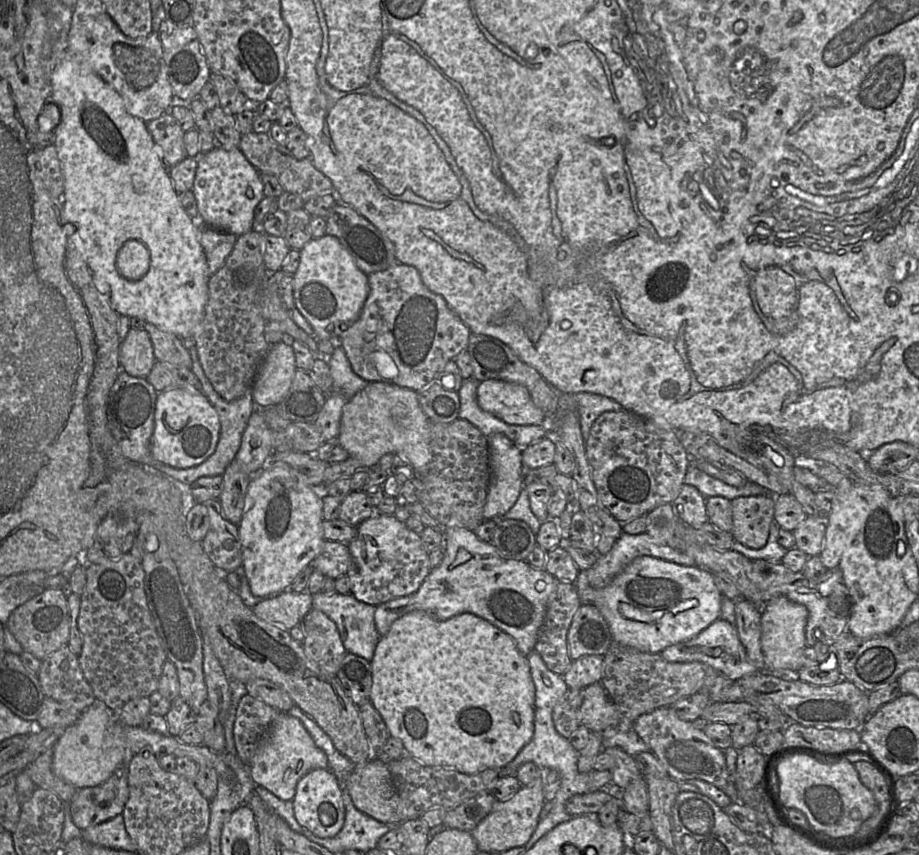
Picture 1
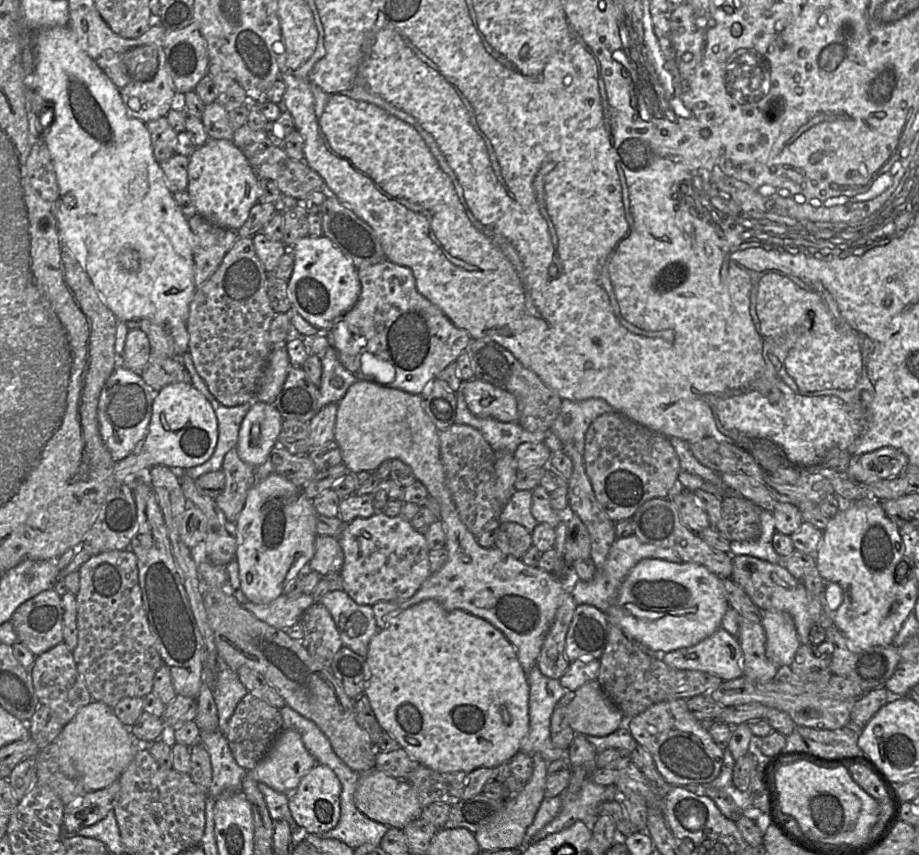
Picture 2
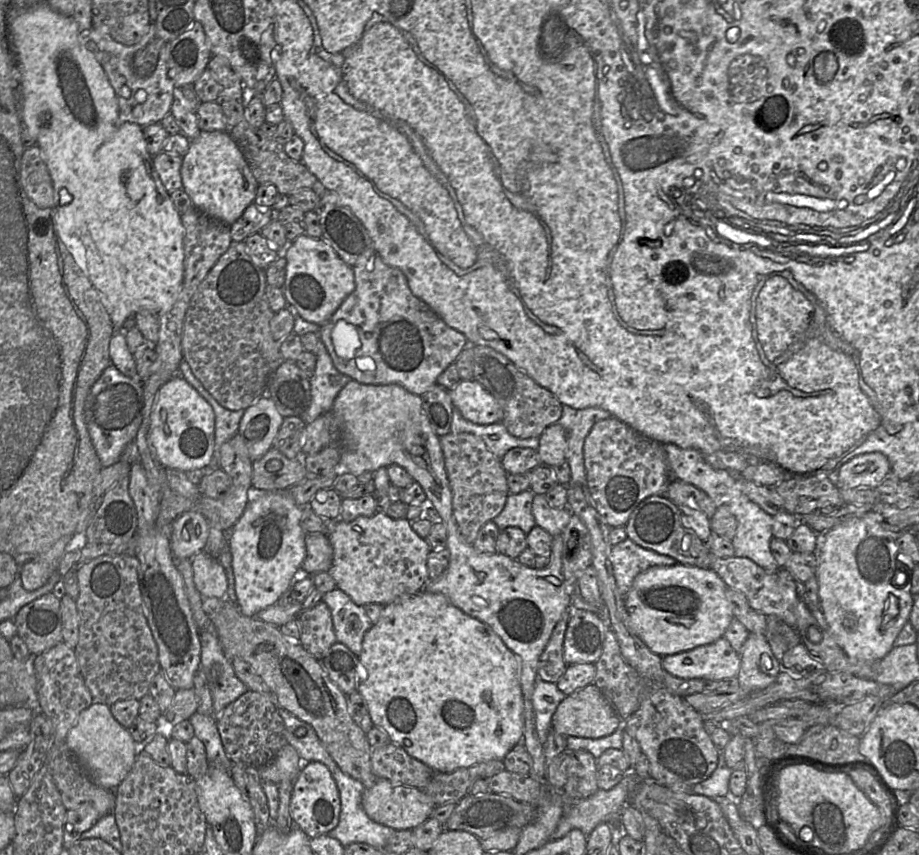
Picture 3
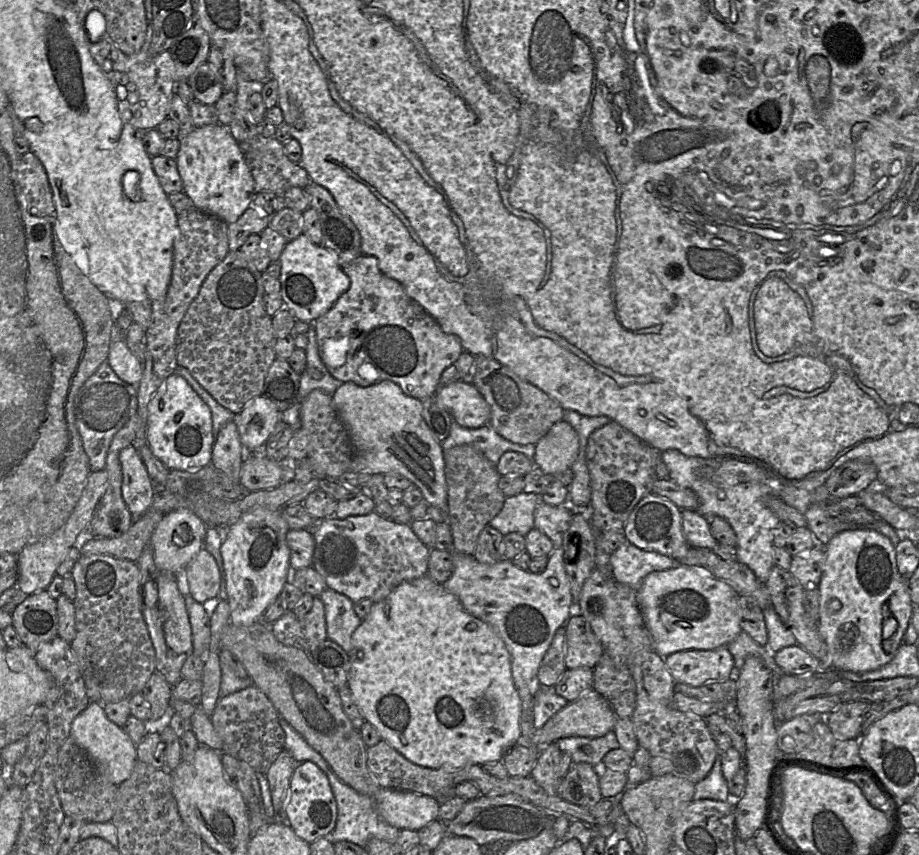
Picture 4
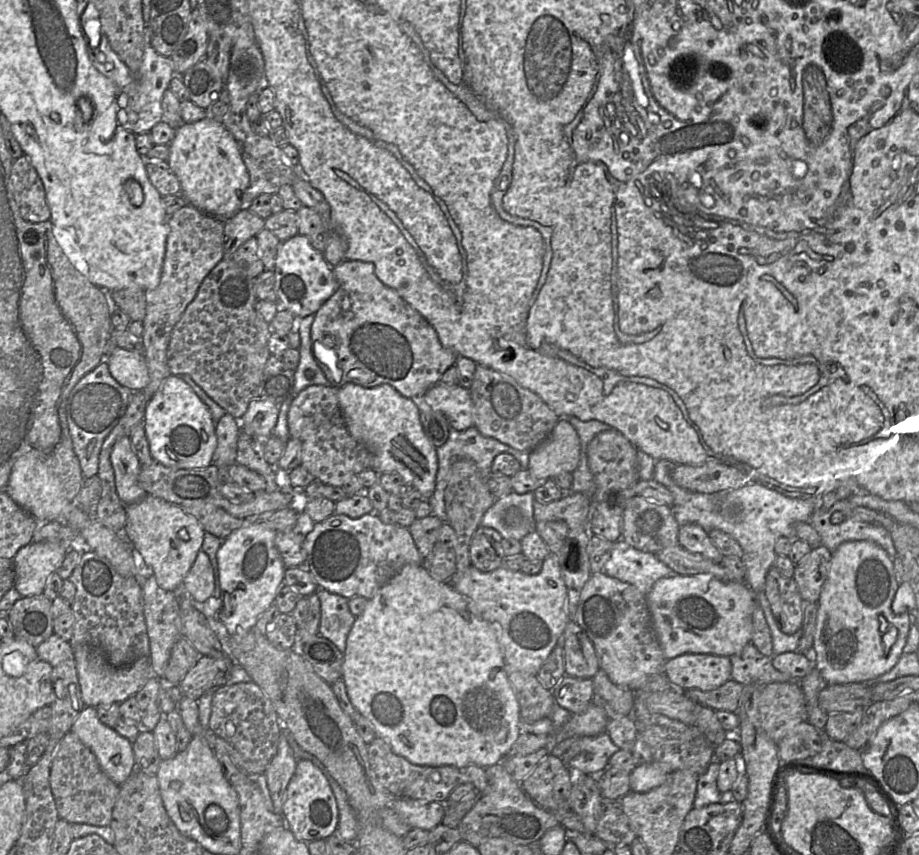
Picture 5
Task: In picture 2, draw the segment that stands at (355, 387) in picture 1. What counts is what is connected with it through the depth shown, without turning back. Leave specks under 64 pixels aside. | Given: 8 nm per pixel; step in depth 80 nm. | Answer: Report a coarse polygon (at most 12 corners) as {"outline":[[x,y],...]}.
{"outline":[[329,346],[320,357],[318,408],[357,382]]}

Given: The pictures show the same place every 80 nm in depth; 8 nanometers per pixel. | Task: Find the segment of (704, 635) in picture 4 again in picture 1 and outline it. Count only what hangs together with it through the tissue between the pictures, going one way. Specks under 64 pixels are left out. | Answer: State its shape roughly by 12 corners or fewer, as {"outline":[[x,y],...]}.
{"outline":[[639,556],[593,590],[614,642],[660,654],[719,619],[708,570]]}

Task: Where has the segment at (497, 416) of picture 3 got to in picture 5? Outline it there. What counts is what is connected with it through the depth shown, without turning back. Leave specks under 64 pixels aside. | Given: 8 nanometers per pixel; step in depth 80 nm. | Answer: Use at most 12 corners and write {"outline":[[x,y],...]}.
{"outline":[[440,381],[422,396],[451,428],[474,425],[470,390]]}

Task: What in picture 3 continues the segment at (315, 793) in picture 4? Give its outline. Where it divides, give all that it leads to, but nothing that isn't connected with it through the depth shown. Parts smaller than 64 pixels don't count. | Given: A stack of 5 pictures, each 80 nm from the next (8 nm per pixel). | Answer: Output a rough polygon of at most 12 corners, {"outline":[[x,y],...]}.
{"outline":[[303,761],[290,815],[311,839],[334,829],[340,794],[326,765]]}

